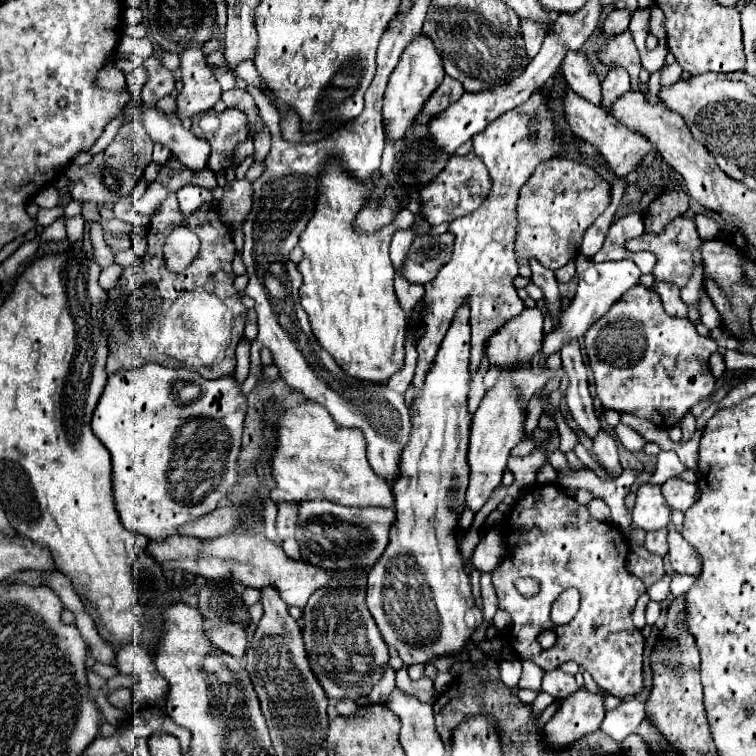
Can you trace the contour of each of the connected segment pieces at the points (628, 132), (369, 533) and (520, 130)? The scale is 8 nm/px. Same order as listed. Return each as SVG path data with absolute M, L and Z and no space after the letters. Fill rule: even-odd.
M567 90L567 110L565 110L565 122L569 124L571 132L577 134L579 138L591 142L593 146L599 148L599 152L603 154L603 158L607 160L609 168L617 174L617 176L627 176L641 160L643 156L651 150L651 144L637 134L635 130L619 124L613 116L609 116L607 112L603 112L603 108L583 100L581 96L575 96L571 90Z
M309 500L297 504L297 542L305 560L325 570L371 568L389 544L387 532L395 518L393 508L347 508L327 500Z
M533 92L525 104L521 104L519 108L513 108L511 112L505 112L503 116L499 116L499 120L491 122L483 132L479 132L479 136L473 138L473 152L487 166L493 180L493 188L487 200L481 204L481 208L471 212L471 216L457 218L449 226L449 232L455 236L453 256L439 270L435 280L425 284L425 296L419 302L419 308L421 308L419 328L423 332L419 334L419 342L417 342L419 360L417 360L417 370L411 382L415 388L423 388L423 380L427 376L425 372L431 368L439 352L439 344L443 342L443 336L447 328L451 326L455 312L461 306L467 306L471 312L471 318L469 318L469 324L471 324L469 372L471 374L479 370L479 364L487 346L487 336L493 336L499 324L505 324L511 316L517 316L519 312L523 312L525 304L517 296L517 290L513 286L513 278L517 276L517 260L513 252L513 244L517 236L515 206L517 206L519 190L527 182L527 178L533 174L535 166L539 162L545 162L557 156L563 150L557 142L553 142L553 138L555 138L555 130L551 122L551 108L547 102L543 104L539 92ZM531 118L539 120L537 144L529 142L527 122Z

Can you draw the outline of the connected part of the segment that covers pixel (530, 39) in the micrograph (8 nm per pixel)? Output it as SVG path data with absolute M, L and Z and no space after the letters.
M521 20L521 28L523 28L523 38L525 38L527 60L531 62L537 56L541 44L543 44L543 38L547 36L547 30L543 24L531 22L531 20Z

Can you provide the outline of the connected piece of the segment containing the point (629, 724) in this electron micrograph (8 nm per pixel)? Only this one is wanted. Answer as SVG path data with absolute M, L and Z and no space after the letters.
M635 698L623 700L617 708L609 710L605 714L599 730L607 732L607 736L621 742L621 740L625 740L629 734L633 734L637 730L637 726L641 724L643 718L645 718L643 702L639 702Z

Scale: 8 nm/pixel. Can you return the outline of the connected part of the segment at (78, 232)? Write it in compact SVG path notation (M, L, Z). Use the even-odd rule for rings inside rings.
M81 214L66 220L67 238L72 243L77 243L83 236L85 221Z

